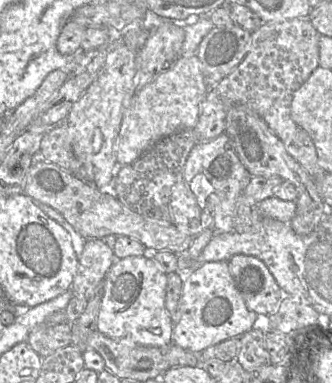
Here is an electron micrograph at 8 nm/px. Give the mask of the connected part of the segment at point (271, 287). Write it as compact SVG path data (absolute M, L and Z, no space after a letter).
M236 254L228 261L234 284L248 309L257 315L270 315L284 293L266 264L251 255Z

